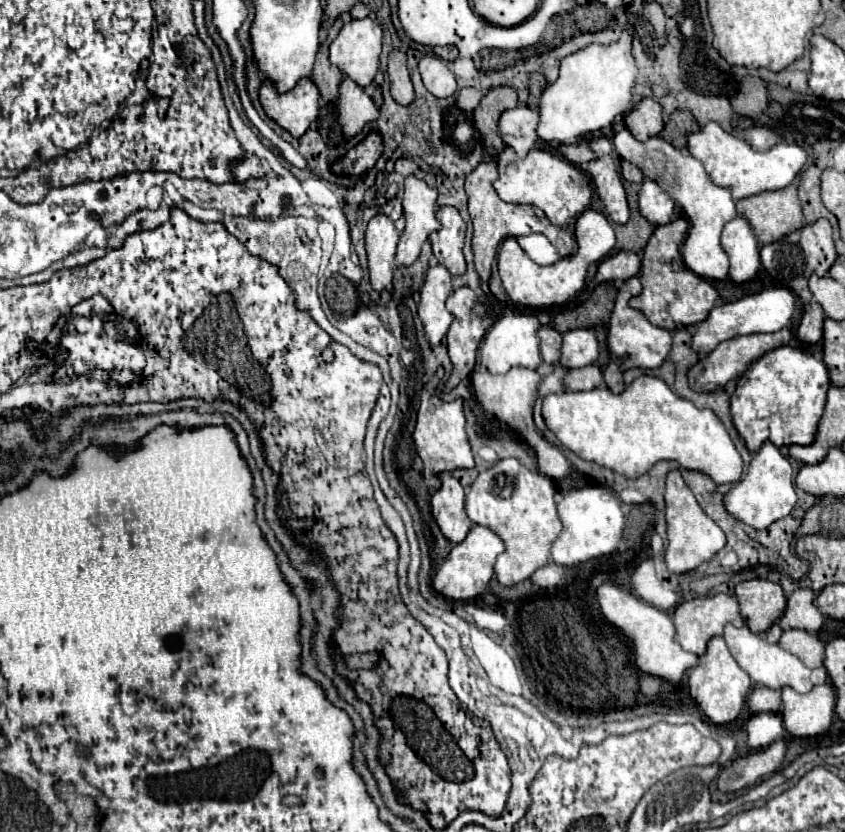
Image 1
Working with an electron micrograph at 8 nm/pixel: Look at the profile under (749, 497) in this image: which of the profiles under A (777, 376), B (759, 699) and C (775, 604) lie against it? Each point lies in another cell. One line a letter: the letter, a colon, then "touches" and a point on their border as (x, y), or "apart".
A: touches (763, 443)
B: apart
C: apart

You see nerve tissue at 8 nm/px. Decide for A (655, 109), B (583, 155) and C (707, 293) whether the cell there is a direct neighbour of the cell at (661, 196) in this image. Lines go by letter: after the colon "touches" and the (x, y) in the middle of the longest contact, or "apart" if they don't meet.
A: apart
B: apart
C: touches (665, 224)

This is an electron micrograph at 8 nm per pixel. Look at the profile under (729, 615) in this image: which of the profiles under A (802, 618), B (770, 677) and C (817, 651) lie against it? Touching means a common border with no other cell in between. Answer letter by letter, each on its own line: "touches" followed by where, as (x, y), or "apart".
A: apart
B: touches (731, 624)
C: apart

